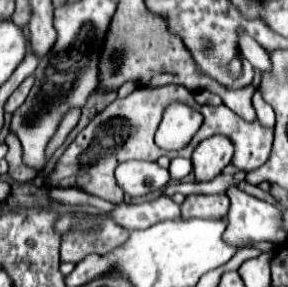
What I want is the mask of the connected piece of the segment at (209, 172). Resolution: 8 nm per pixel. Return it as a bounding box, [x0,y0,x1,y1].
[192,136,234,182]

